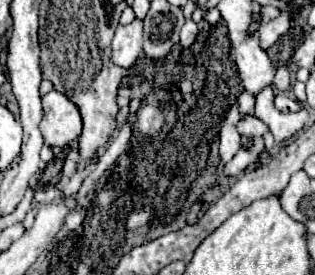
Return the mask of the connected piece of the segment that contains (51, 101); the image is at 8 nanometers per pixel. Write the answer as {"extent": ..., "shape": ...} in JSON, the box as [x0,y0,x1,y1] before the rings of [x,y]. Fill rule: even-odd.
{"extent":[40,91,82,147],"shape":[[[50,91],[42,97],[44,119],[40,123],[40,131],[44,137],[44,145],[48,147],[66,147],[72,143],[82,131],[80,111],[74,107],[66,95],[58,91]]]}

